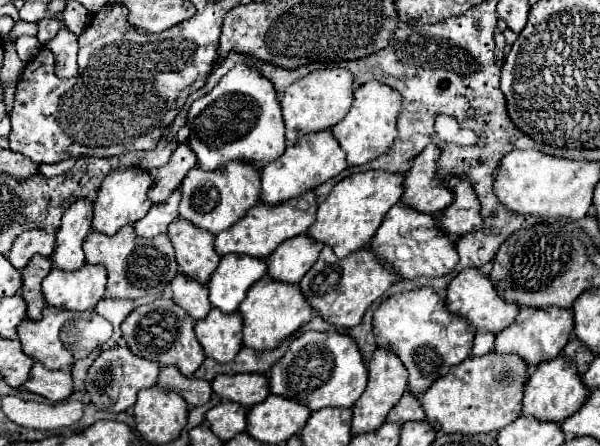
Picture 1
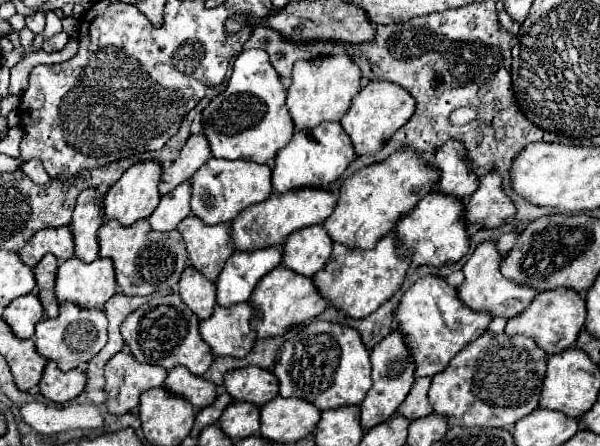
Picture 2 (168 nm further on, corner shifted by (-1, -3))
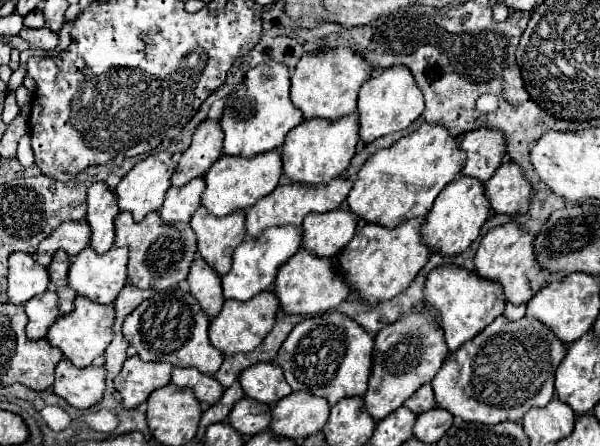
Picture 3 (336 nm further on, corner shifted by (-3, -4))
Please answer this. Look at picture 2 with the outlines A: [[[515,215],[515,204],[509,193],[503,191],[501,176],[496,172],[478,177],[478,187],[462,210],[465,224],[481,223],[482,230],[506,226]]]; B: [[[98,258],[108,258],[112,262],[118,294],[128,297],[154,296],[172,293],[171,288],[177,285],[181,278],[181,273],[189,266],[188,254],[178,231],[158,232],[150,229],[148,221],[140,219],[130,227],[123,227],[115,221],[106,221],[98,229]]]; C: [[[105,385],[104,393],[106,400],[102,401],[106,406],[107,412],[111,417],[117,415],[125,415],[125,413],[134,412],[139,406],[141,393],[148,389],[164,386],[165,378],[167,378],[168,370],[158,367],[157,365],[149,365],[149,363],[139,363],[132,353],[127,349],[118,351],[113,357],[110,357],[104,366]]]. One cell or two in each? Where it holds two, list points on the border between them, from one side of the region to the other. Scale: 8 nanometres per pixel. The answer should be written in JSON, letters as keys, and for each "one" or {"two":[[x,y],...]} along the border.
{"A":"one","B":"one","C":"one"}

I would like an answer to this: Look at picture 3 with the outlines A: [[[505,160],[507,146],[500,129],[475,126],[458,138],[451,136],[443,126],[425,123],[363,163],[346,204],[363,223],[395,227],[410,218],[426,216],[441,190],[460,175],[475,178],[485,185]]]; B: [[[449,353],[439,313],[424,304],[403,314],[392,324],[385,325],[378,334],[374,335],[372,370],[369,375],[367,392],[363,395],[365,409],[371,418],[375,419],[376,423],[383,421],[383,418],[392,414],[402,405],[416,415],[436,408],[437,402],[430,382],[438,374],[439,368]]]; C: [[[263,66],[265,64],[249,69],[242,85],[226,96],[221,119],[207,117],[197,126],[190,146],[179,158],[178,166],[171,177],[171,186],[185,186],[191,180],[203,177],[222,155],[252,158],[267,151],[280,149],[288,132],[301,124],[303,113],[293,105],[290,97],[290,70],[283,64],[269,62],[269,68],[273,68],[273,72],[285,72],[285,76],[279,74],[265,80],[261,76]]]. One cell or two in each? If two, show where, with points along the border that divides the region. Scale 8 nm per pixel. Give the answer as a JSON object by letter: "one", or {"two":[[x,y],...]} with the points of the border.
{"A":{"two":[[459,138],[460,149],[465,154],[463,167],[460,170],[461,174]]},"B":{"two":[[429,383],[421,385],[404,404]]},"C":{"two":[[220,119],[219,125],[223,132],[222,154]]}}

